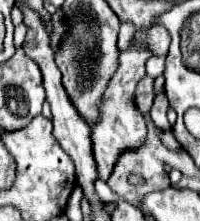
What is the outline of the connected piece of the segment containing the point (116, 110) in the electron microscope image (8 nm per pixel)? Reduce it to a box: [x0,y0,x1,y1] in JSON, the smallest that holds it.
[92,46,152,180]

